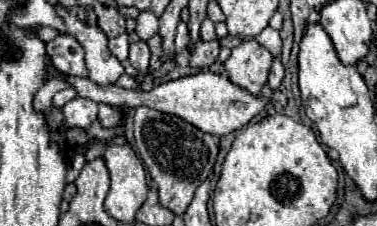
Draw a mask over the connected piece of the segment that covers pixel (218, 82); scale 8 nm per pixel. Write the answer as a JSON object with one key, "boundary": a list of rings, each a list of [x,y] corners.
{"boundary":[[[201,71],[201,73],[191,75],[191,77],[161,83],[161,85],[153,87],[149,93],[143,93],[141,89],[139,91],[127,91],[127,89],[121,89],[117,85],[97,85],[87,77],[83,79],[83,77],[61,75],[61,73],[57,73],[57,75],[61,79],[65,79],[77,91],[77,95],[81,95],[85,99],[91,99],[95,103],[127,105],[131,109],[145,105],[145,107],[157,109],[161,113],[177,115],[181,119],[185,119],[187,123],[195,125],[197,129],[201,129],[209,135],[219,135],[219,137],[241,129],[243,125],[247,125],[251,121],[253,115],[257,115],[259,111],[263,111],[269,105],[267,99],[251,95],[251,93],[239,89],[235,83],[231,83],[227,79],[227,75],[217,75],[217,73],[211,73],[211,71]]]}

